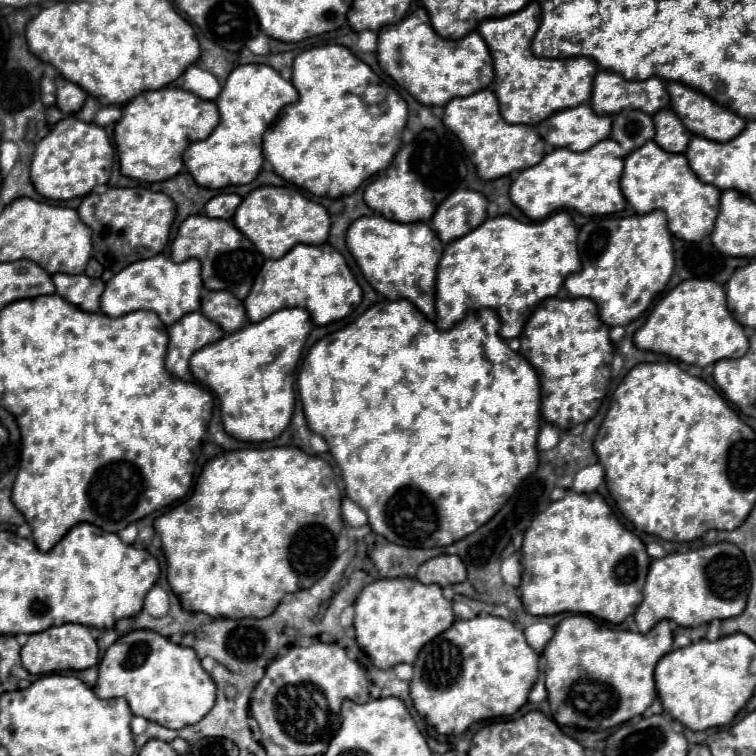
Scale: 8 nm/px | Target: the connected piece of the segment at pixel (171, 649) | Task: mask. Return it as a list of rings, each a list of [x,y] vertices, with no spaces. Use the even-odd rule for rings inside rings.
[[[130,631],[122,635],[102,657],[100,675],[93,688],[100,699],[124,697],[134,715],[168,729],[198,723],[216,701],[216,683],[202,669],[194,649],[174,645],[156,631]]]

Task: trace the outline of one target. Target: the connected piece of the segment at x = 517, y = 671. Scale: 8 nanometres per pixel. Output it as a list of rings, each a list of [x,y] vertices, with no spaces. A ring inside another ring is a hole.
[[[484,615],[484,617],[474,617],[474,619],[456,619],[452,623],[452,627],[444,633],[440,633],[436,639],[432,639],[430,643],[426,643],[418,655],[418,659],[414,661],[414,677],[410,681],[410,697],[414,701],[414,707],[418,711],[418,715],[422,719],[426,719],[426,723],[430,723],[438,733],[442,735],[462,735],[472,723],[480,723],[480,721],[486,721],[486,719],[496,719],[496,717],[508,717],[508,715],[514,715],[528,699],[528,693],[532,689],[532,685],[536,683],[538,679],[538,655],[534,653],[534,649],[526,643],[524,639],[524,633],[522,629],[518,629],[512,621],[504,621],[500,617],[494,617],[494,615]]]

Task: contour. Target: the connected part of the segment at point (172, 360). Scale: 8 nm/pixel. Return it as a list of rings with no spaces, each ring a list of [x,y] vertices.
[[[200,311],[184,315],[184,319],[176,321],[172,327],[168,327],[168,355],[166,355],[166,369],[182,379],[188,373],[188,361],[190,357],[200,351],[202,347],[216,343],[222,339],[224,331],[216,327],[210,319],[204,319]]]

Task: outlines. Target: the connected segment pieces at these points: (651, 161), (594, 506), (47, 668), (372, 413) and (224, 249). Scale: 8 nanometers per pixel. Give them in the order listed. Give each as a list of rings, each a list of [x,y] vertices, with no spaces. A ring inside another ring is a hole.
[[[648,141],[646,145],[634,149],[628,157],[624,157],[624,175],[620,179],[620,185],[626,201],[638,215],[662,209],[666,213],[670,233],[682,241],[702,241],[714,229],[720,189],[708,183],[700,183],[700,179],[696,179],[696,175],[688,167],[684,155],[668,153],[654,141]]]
[[[566,491],[566,497],[560,501],[554,501],[548,505],[546,511],[542,511],[532,525],[526,529],[524,533],[524,545],[520,549],[520,563],[522,565],[522,583],[520,583],[520,591],[522,591],[522,605],[526,609],[526,613],[530,615],[556,615],[556,613],[582,613],[582,615],[592,615],[596,619],[608,621],[612,625],[620,625],[628,615],[632,615],[636,611],[636,607],[640,605],[642,599],[642,587],[644,587],[644,579],[650,567],[650,557],[646,553],[644,543],[640,541],[640,537],[636,537],[632,531],[628,531],[618,519],[616,515],[612,515],[610,505],[598,495],[598,493],[590,493],[590,495],[576,495],[574,491]]]
[[[68,623],[68,625],[50,627],[48,631],[30,635],[20,655],[22,655],[22,665],[32,675],[46,675],[46,673],[58,673],[58,671],[82,671],[98,663],[98,645],[88,627]]]
[[[406,299],[398,301],[380,301],[374,303],[366,313],[362,313],[348,327],[320,339],[302,361],[302,369],[298,373],[298,393],[304,407],[304,417],[312,433],[324,437],[330,447],[334,461],[342,471],[342,479],[346,485],[346,497],[358,503],[368,513],[368,523],[374,533],[386,537],[390,543],[400,543],[406,547],[436,547],[450,545],[470,533],[474,533],[480,525],[490,521],[500,507],[510,499],[522,479],[538,467],[538,449],[536,437],[540,431],[540,383],[534,367],[516,351],[508,347],[508,343],[498,333],[500,321],[496,311],[478,309],[470,311],[460,323],[456,323],[448,331],[440,331],[434,323],[424,319],[412,303]]]
[[[192,215],[182,221],[176,239],[170,247],[170,257],[174,263],[182,263],[184,259],[200,259],[202,263],[202,281],[206,289],[222,289],[230,291],[238,299],[244,299],[264,263],[264,257],[250,241],[228,221],[224,219],[208,219],[206,215]]]

